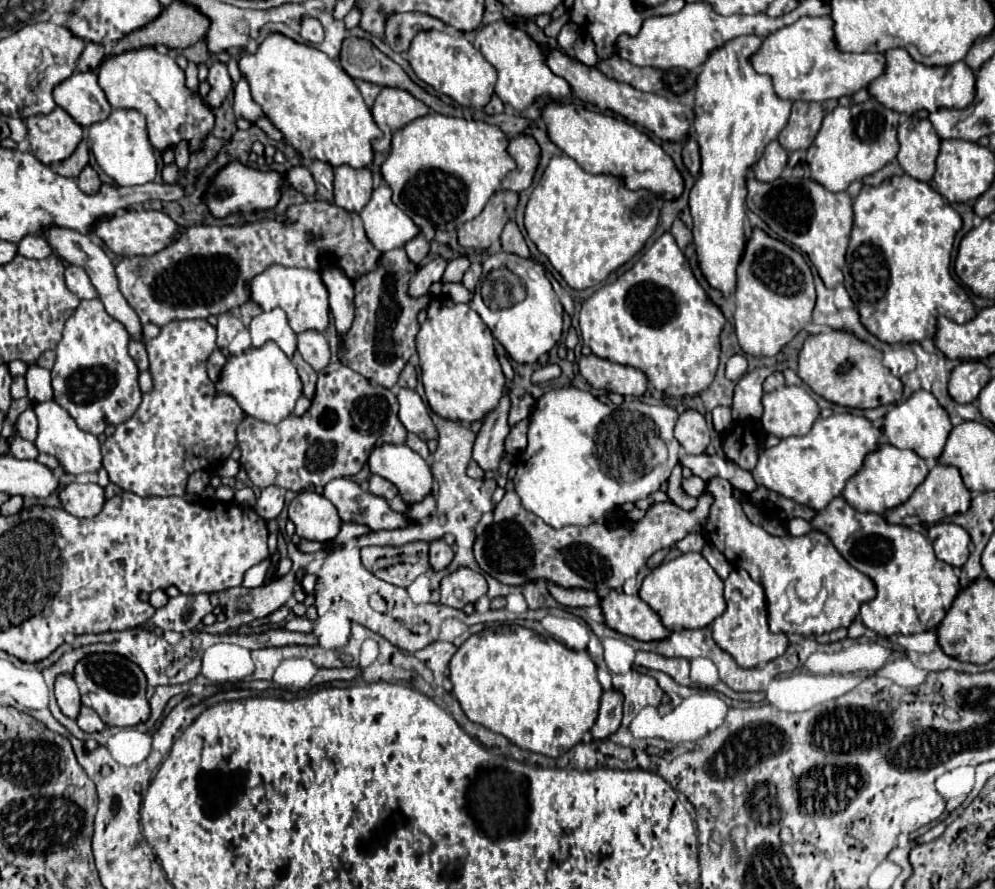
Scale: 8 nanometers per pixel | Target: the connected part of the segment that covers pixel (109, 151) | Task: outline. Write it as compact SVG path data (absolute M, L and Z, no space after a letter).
M113 110L107 120L89 126L89 142L101 170L119 186L137 186L153 182L157 174L155 148L147 138L145 116L137 110Z

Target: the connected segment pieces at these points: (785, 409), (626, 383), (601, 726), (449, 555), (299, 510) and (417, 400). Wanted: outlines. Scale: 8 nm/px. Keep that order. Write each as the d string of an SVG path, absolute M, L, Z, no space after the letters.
M783 386L763 394L761 424L777 438L803 436L819 418L817 402L799 386Z
M581 356L579 360L579 374L587 380L593 388L603 388L609 392L617 392L623 396L643 396L647 390L647 378L643 372L631 366L615 364L603 360L599 356Z
M615 688L605 690L601 696L599 716L591 728L591 736L595 740L603 740L611 736L621 724L621 712L623 712L623 694Z
M433 540L431 548L429 548L429 560L431 560L431 568L433 570L443 570L449 566L449 562L453 560L453 550L447 542L443 540Z
M299 492L289 504L289 520L295 524L297 536L317 542L335 538L341 528L335 506L317 492Z
M401 388L399 394L399 420L407 428L407 432L417 434L421 440L433 440L437 438L437 428L429 416L429 410L421 396L415 390Z

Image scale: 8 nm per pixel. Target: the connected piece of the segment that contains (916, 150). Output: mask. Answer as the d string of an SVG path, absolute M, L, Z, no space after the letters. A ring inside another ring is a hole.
M909 118L907 122L899 124L897 138L901 144L897 160L905 174L921 182L929 182L935 174L935 160L941 144L941 138L933 130L931 122ZM911 126L913 130L909 130Z

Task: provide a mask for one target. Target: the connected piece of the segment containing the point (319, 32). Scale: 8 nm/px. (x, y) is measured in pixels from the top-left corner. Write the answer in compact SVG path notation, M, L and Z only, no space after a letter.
M303 16L301 18L301 30L299 30L299 34L303 36L303 40L307 40L311 44L323 42L323 26L313 16Z

